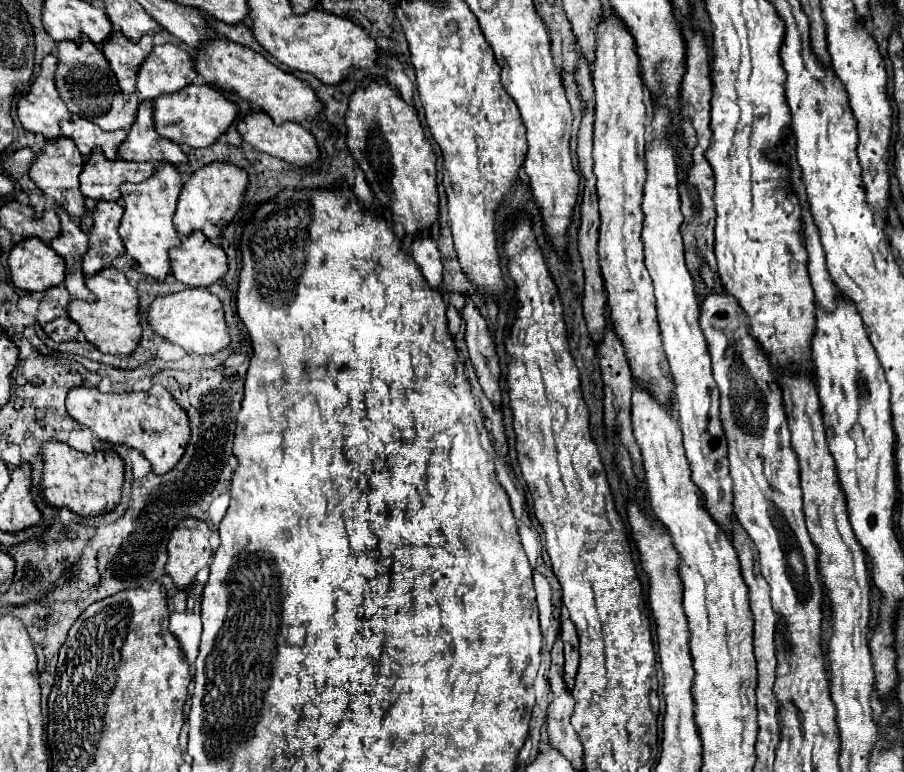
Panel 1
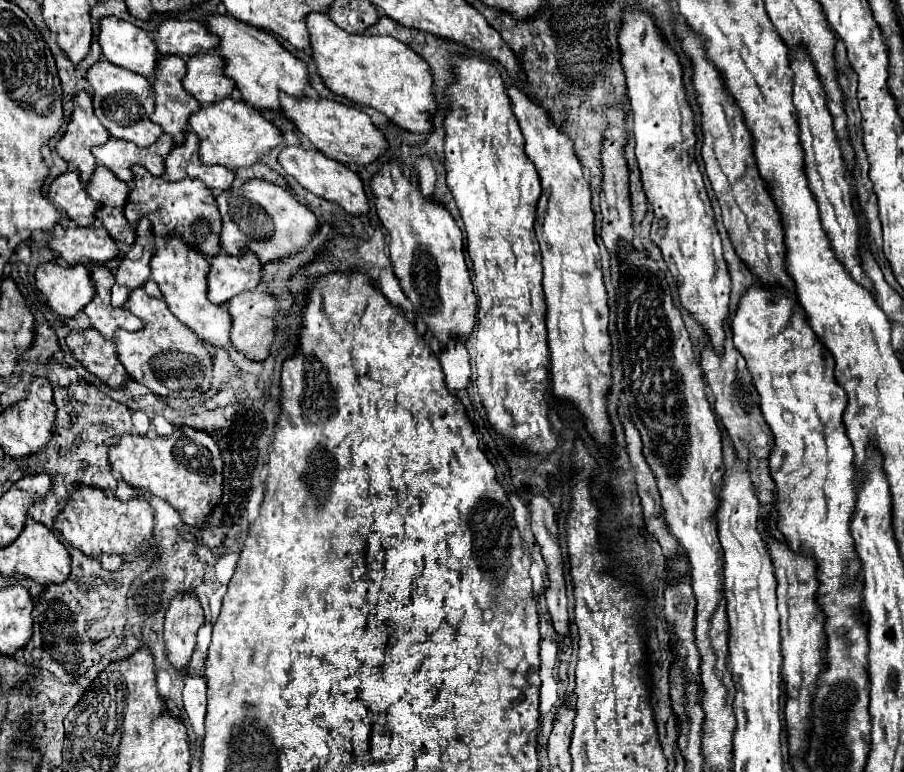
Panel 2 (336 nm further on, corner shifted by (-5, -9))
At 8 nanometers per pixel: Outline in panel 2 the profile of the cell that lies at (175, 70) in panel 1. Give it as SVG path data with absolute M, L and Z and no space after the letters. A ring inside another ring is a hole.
M201 53L187 61L183 87L205 107L229 97L235 89L235 83L225 75L225 59L221 55Z

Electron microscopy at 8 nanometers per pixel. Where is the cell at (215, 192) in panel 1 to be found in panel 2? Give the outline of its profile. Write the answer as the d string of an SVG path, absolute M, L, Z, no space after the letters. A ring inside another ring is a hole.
M253 179L233 191L225 191L217 197L217 205L223 217L223 251L229 255L241 255L243 249L249 249L259 255L261 263L281 261L303 251L321 227L317 215L311 209L301 205L283 187L269 181Z

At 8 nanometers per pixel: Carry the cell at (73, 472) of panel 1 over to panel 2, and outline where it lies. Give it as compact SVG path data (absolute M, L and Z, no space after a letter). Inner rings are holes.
M79 487L55 521L55 529L65 537L65 541L89 557L99 557L103 553L127 557L143 553L153 541L153 527L153 509L147 501L119 501L93 487Z

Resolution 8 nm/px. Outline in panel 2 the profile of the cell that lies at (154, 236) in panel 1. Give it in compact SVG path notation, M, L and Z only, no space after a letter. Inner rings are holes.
M163 239L151 259L151 279L159 283L163 299L167 301L171 313L205 343L221 349L235 349L229 337L231 333L229 311L207 299L207 273L209 263L205 261L205 257L199 251L191 251L191 247L185 247L181 239Z

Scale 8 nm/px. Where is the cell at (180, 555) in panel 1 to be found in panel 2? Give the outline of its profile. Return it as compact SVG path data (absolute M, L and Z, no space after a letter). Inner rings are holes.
M177 595L165 613L167 661L177 671L187 671L195 649L197 629L203 625L203 609L193 595Z

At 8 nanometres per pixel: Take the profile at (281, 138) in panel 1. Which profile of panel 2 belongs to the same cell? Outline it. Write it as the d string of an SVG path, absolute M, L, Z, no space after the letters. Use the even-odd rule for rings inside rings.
M283 147L281 155L279 155L279 163L307 191L315 193L321 199L327 199L331 203L341 205L349 215L357 215L359 217L359 215L367 215L369 213L369 199L365 195L363 181L347 165L325 157L321 151L313 151L313 149L305 149L305 147Z

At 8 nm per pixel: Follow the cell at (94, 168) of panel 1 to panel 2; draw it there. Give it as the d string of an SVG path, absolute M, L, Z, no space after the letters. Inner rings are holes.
M135 167L135 181L129 203L125 207L125 217L129 223L137 223L141 217L147 217L153 223L153 233L157 237L179 237L191 249L199 251L205 259L213 259L221 253L221 215L217 201L205 183L197 179L185 179L181 183L165 181L155 177L145 167Z

